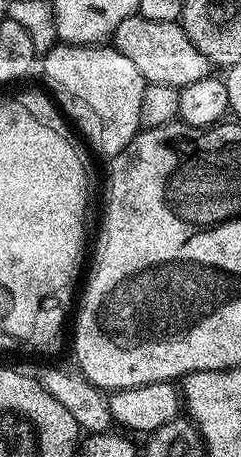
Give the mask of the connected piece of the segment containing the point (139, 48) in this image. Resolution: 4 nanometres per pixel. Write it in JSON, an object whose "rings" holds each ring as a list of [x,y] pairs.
{"rings":[[[133,16],[118,24],[110,42],[115,50],[126,56],[126,60],[134,63],[138,72],[142,72],[145,83],[157,82],[179,88],[209,77],[210,63],[194,48],[180,22],[159,22]]]}

